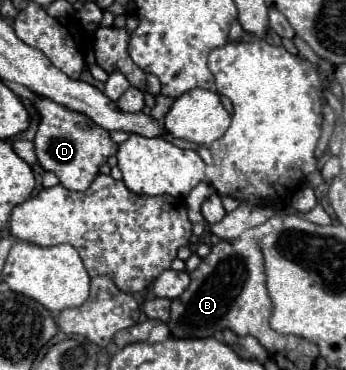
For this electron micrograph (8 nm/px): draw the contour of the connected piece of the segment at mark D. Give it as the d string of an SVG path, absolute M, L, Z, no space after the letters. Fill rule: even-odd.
M36 96L34 108L40 114L38 132L34 138L38 164L46 172L54 172L64 188L84 192L96 178L100 166L106 164L106 160L118 152L118 144L104 128L96 126L88 116L84 116L82 112L74 112L62 104L56 104L50 98Z

